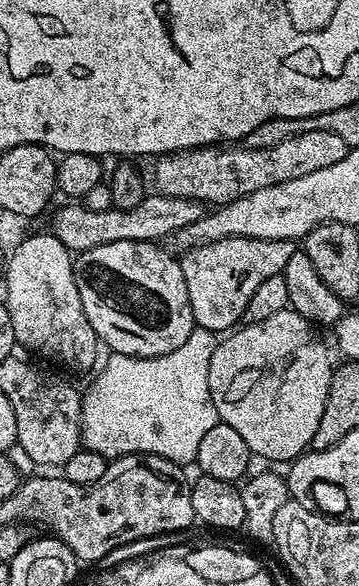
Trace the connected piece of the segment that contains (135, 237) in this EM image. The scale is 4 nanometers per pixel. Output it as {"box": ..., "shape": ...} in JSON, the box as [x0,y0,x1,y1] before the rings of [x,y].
{"box":[50,191,206,254],"shape":[[[155,191],[149,192],[138,203],[138,207],[106,211],[90,211],[83,203],[64,203],[52,217],[50,232],[57,237],[73,254],[90,251],[90,247],[102,247],[106,243],[119,241],[154,241],[163,242],[163,237],[171,238],[178,231],[190,227],[190,223],[198,223],[206,209],[194,199],[178,199],[170,195],[162,195]]]}

